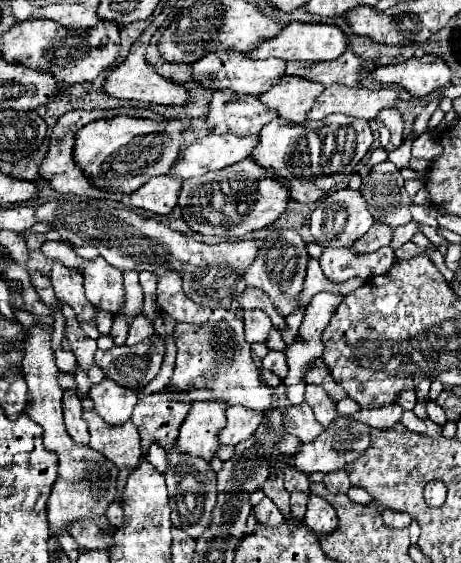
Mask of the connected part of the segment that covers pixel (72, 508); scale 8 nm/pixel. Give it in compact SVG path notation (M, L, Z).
M35 325L25 343L25 355L23 355L23 373L25 381L29 387L27 395L27 407L25 413L43 427L43 445L47 451L55 451L59 469L57 469L57 481L51 489L51 497L47 501L47 517L49 517L49 529L55 533L57 529L65 529L69 523L81 519L81 517L91 517L95 513L105 513L109 503L115 499L115 483L117 483L117 467L107 461L101 453L77 445L69 433L65 431L63 423L63 411L61 411L61 399L63 391L57 385L57 365L51 349L51 331L43 325Z

